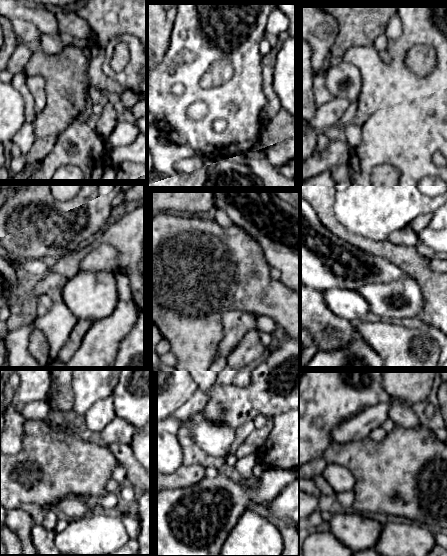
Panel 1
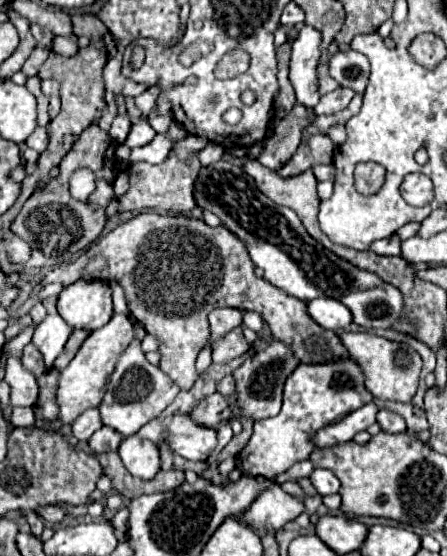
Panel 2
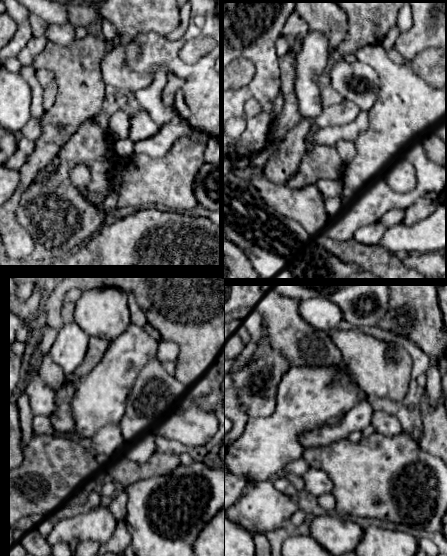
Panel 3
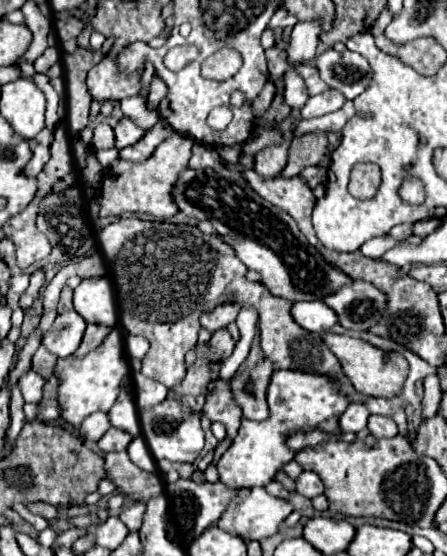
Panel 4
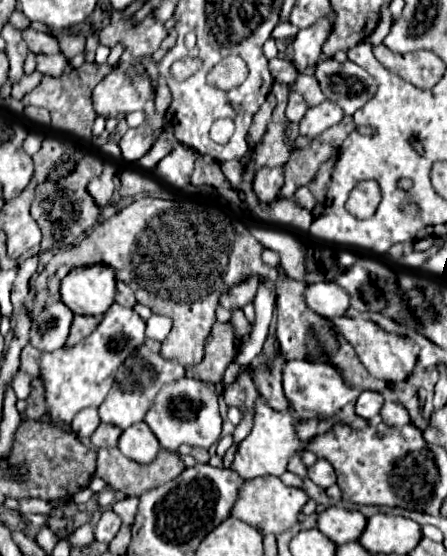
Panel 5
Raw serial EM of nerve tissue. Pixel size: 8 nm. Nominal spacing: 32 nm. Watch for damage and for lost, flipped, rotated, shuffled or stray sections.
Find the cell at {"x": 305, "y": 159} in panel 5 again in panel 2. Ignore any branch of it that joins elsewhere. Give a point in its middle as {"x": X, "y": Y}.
{"x": 320, "y": 150}

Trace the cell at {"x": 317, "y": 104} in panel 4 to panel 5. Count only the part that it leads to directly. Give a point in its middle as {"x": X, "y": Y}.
{"x": 327, "y": 116}

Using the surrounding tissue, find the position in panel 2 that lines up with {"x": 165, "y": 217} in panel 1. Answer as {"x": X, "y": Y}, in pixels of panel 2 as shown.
{"x": 150, "y": 214}

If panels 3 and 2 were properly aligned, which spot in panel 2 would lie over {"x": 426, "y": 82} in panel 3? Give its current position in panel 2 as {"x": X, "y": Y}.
{"x": 418, "y": 67}

